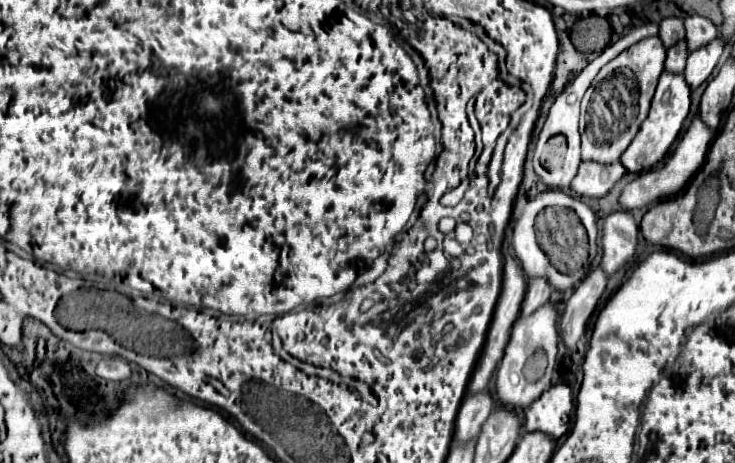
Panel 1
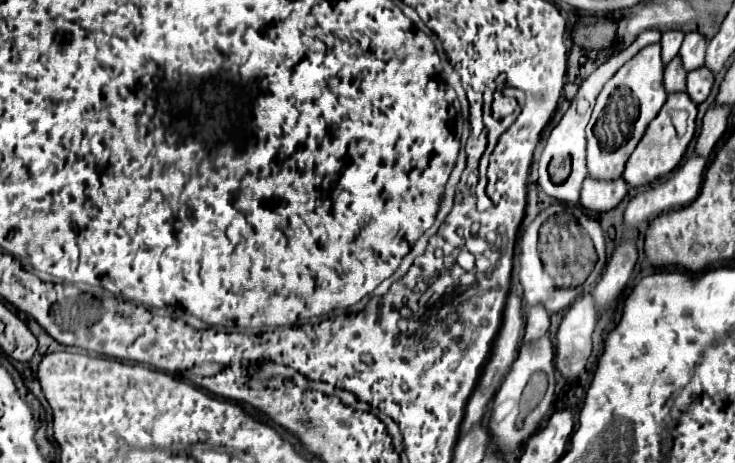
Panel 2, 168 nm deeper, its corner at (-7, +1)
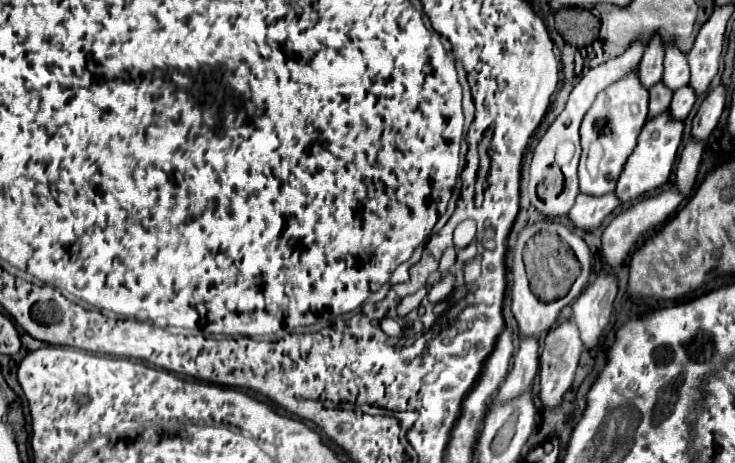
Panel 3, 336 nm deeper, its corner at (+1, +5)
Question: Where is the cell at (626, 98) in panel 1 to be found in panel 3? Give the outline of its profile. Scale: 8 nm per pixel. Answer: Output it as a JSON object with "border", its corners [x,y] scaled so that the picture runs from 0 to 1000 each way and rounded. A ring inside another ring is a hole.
{"border":[[[860,151],[860,160],[852,160],[849,168],[844,168],[844,177],[835,177],[811,207],[811,220],[803,229],[789,272],[792,294],[792,337],[786,363],[789,415],[805,423],[835,415],[841,380],[865,315],[873,272],[882,259],[882,203],[884,199],[876,194],[876,186],[871,186],[868,151]]]}

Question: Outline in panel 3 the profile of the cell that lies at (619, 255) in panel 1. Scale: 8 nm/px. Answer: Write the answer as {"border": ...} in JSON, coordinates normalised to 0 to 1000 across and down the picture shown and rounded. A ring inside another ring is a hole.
{"border":[[[816,592],[781,652],[781,695],[789,713],[795,752],[814,743],[819,713],[824,708],[835,644],[841,635],[841,605],[833,592]]]}

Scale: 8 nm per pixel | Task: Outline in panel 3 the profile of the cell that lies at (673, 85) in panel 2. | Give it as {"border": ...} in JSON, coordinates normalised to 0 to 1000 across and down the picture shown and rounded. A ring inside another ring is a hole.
{"border":[[[898,173],[893,186],[887,186],[884,194],[884,242],[882,242],[882,255],[890,255],[893,246],[909,238],[912,229],[912,216],[914,216],[914,194],[909,194],[903,186],[903,177]]]}

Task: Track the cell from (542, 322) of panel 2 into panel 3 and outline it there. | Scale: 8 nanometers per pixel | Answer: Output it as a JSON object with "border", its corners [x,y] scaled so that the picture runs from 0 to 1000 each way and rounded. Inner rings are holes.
{"border":[[[713,726],[705,743],[705,760],[699,765],[697,795],[691,803],[691,816],[678,842],[680,864],[702,860],[702,851],[710,851],[729,816],[732,808],[732,734],[727,726]]]}

